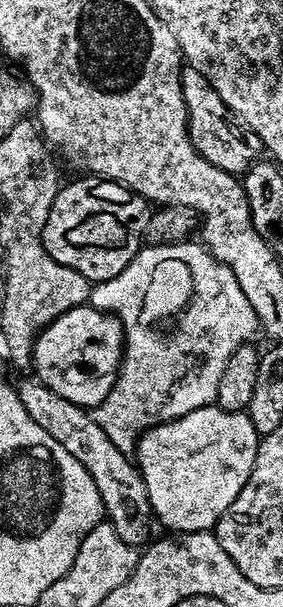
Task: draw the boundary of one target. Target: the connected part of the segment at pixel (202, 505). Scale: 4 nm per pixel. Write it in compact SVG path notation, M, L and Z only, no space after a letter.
M209 404L190 411L189 414L183 414L181 418L174 418L171 422L161 422L153 425L151 428L143 431L144 439L140 442L140 458L138 457L138 469L140 475L144 477L146 484L146 492L148 499L152 505L152 512L157 523L160 522L165 526L165 531L175 532L178 534L189 534L190 532L198 532L199 530L212 530L216 525L216 521L226 512L226 508L230 508L230 504L234 504L234 500L238 496L238 492L242 492L242 488L246 484L246 480L250 480L250 472L254 468L254 460L256 453L260 447L261 434L254 428L252 421L248 419L247 413L238 410L224 410L215 404Z

